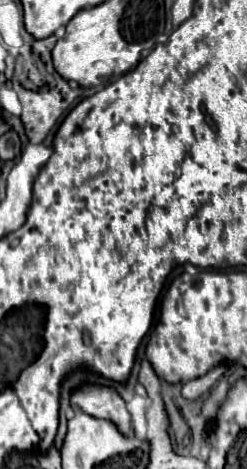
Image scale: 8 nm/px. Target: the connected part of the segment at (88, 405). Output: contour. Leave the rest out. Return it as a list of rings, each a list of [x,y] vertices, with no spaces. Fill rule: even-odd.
[[[81,386],[79,390],[73,392],[71,404],[73,404],[73,408],[79,408],[89,416],[111,420],[123,436],[133,434],[131,414],[127,410],[127,404],[113,388]]]

